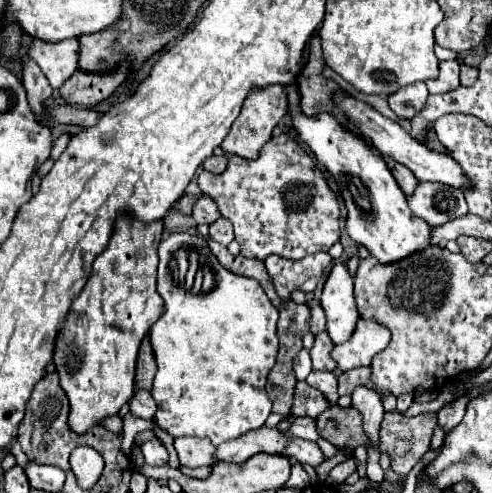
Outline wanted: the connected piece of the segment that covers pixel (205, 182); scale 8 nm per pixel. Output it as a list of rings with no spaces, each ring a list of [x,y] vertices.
[[[286,134],[272,136],[260,150],[258,160],[230,156],[228,168],[222,174],[210,174],[202,170],[198,176],[198,186],[206,196],[216,202],[220,214],[232,222],[236,242],[242,246],[240,254],[246,258],[266,260],[270,254],[278,254],[282,258],[300,260],[308,254],[328,250],[340,240],[340,206],[334,192],[328,188],[326,178],[322,170],[318,170],[316,162],[304,152],[304,148],[296,140]]]

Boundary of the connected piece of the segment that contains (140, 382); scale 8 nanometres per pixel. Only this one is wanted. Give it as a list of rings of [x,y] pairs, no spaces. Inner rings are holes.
[[[146,336],[142,340],[140,346],[140,354],[138,354],[138,366],[136,366],[136,388],[146,388],[150,390],[152,382],[154,382],[154,374],[158,372],[156,368],[158,364],[154,362],[154,352],[150,346],[150,338]]]

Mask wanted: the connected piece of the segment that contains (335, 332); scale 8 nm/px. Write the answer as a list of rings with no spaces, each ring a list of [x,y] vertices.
[[[336,262],[322,290],[322,308],[326,312],[328,336],[334,344],[346,342],[358,324],[358,306],[354,302],[354,280],[346,264]]]

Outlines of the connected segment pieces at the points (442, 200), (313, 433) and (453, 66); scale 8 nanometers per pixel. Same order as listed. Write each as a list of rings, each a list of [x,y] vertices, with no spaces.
[[[420,182],[414,194],[408,198],[412,212],[424,218],[430,226],[446,224],[468,212],[462,190],[444,186],[440,182]]]
[[[296,418],[294,424],[290,426],[290,436],[312,440],[312,442],[316,442],[320,438],[320,434],[316,430],[316,422],[312,418]]]
[[[458,60],[440,62],[440,74],[436,80],[426,82],[430,94],[446,94],[460,86],[460,64]]]

